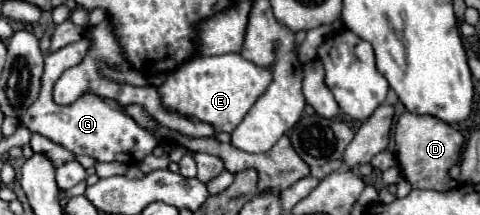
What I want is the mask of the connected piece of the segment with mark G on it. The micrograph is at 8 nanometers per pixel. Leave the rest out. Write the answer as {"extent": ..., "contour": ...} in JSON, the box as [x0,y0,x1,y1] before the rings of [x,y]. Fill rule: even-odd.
{"extent":[22,39,158,165],"contour":[[[80,39],[72,45],[66,45],[54,53],[50,53],[44,59],[44,75],[42,75],[42,87],[36,103],[28,107],[28,111],[22,117],[22,123],[32,131],[48,137],[50,141],[64,145],[74,155],[90,155],[98,161],[118,161],[126,165],[138,165],[146,155],[152,153],[152,149],[158,145],[158,137],[150,133],[148,129],[140,127],[130,115],[126,115],[122,109],[118,109],[112,101],[104,101],[94,95],[84,95],[72,105],[56,105],[52,101],[52,87],[60,79],[60,75],[66,71],[66,67],[78,65],[84,55],[88,53],[90,39]]]}

